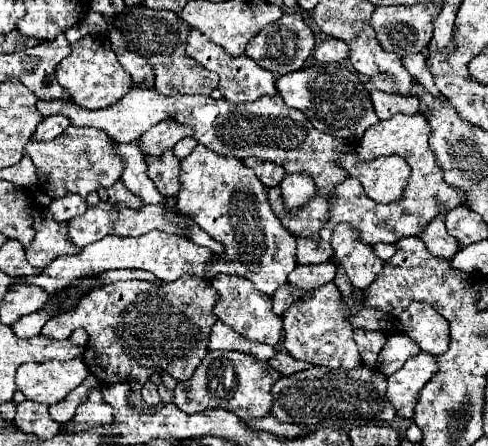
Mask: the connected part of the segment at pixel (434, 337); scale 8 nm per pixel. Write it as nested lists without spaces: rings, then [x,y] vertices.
[[[411,303],[401,319],[401,329],[405,335],[415,339],[425,353],[441,355],[449,347],[449,323],[425,303]]]

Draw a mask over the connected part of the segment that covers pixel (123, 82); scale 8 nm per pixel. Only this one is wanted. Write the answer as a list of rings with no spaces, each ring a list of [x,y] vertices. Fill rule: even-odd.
[[[85,35],[75,41],[71,45],[71,55],[57,67],[57,81],[71,93],[73,103],[83,109],[111,107],[133,87],[131,75],[119,65],[107,35]]]

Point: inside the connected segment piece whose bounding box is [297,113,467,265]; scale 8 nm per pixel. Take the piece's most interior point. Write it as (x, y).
(426, 193)

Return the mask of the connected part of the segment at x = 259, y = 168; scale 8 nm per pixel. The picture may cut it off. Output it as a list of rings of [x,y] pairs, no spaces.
[[[245,157],[243,163],[255,171],[257,179],[265,187],[275,187],[285,177],[285,171],[279,165],[275,165],[275,163],[269,163],[269,161],[263,161],[263,159],[257,159],[257,157]]]

